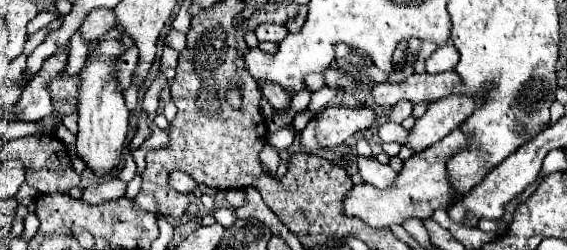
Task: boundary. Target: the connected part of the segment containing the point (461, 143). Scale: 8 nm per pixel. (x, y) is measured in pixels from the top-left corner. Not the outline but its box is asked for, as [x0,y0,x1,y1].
[343,129,469,227]

